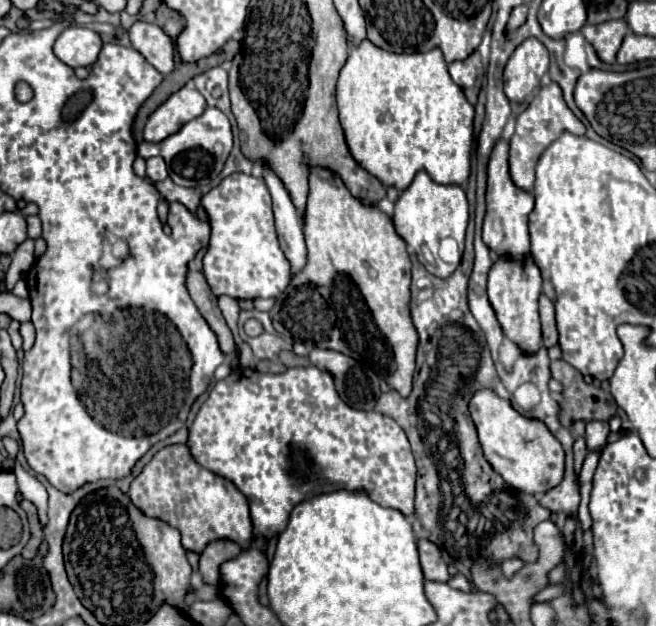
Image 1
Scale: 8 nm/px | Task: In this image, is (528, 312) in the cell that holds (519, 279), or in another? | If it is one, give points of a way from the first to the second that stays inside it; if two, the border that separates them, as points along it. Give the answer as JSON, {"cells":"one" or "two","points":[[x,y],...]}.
{"cells":"one","points":[[518,294]]}

